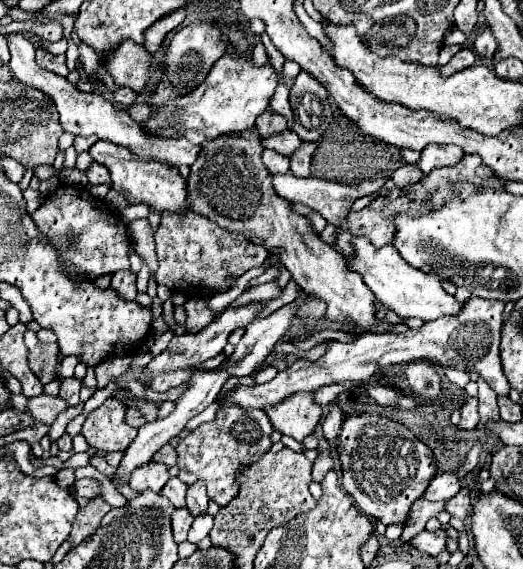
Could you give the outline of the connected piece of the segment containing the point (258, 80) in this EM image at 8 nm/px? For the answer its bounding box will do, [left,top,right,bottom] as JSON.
[143,53,277,145]

